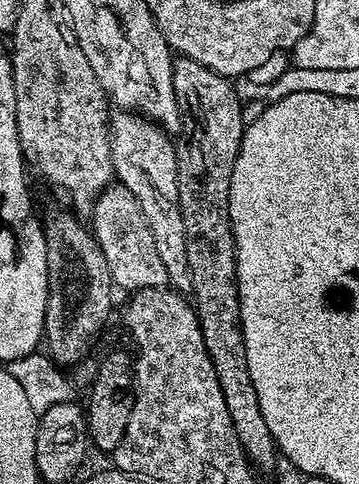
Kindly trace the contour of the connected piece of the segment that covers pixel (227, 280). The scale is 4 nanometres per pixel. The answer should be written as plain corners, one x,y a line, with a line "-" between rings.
179,57
173,63
173,93
179,106
179,118
181,120
181,136
183,140
178,140
175,148
175,159
179,162
179,208
181,217
185,221
185,253
189,257
189,273
191,274
190,294
193,296
193,306
196,315
199,316
201,333
205,337
205,349
213,361
213,369
217,373
217,381
221,381
221,393
225,393
225,409
229,409
229,417
235,423
235,432
237,441
241,441
243,451
247,454
248,460
256,468
271,467
275,463
276,445
275,438
269,433
269,425
265,425
265,417
261,417
261,401
257,401
257,389
253,389
253,377
249,377
249,361
245,361
245,337
243,336
243,322
239,316
239,286
235,280
235,234
231,231
231,218
229,217
229,181
233,173
233,165
237,161
239,148
243,146
243,129
241,121
241,109
243,103
239,95
235,92
235,87
230,78
225,75
219,75
213,69
201,65
197,61
186,57

